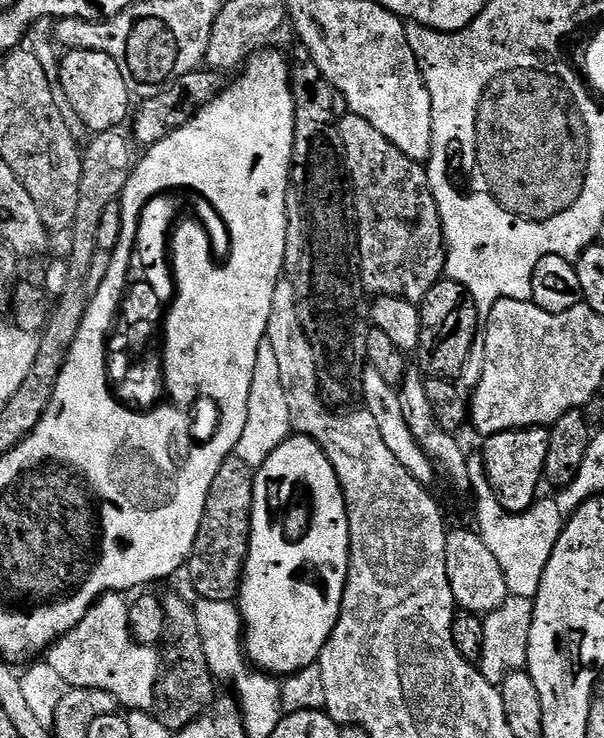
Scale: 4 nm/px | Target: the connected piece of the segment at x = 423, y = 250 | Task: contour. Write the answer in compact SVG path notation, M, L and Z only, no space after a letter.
M351 114L341 115L338 125L340 147L344 149L344 165L352 179L352 190L356 194L356 225L360 231L360 277L365 293L373 297L393 296L403 300L419 302L430 294L430 290L445 275L446 245L444 227L438 214L434 194L430 190L428 169L419 160L406 158L386 134L378 134L366 118Z

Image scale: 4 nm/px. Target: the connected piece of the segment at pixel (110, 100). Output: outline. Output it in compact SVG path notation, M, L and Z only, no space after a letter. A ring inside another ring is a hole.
M90 50L69 51L67 58L61 63L59 85L65 90L66 96L72 107L80 115L86 129L91 133L105 132L112 127L121 127L129 117L132 108L132 93L120 71L120 66L116 64L108 54Z

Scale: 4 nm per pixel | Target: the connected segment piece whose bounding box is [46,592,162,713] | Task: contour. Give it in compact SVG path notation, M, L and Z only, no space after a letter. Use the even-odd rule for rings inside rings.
M107 592L91 610L46 652L48 666L72 688L93 688L111 694L125 709L151 713L158 704L162 656L153 645L140 644L132 634L129 601L119 592Z

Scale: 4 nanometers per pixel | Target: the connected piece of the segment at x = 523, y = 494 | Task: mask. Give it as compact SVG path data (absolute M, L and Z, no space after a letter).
M515 428L487 437L483 443L484 473L490 482L490 490L494 490L498 502L506 511L513 514L525 512L541 495L540 484L544 480L548 449L548 428Z

